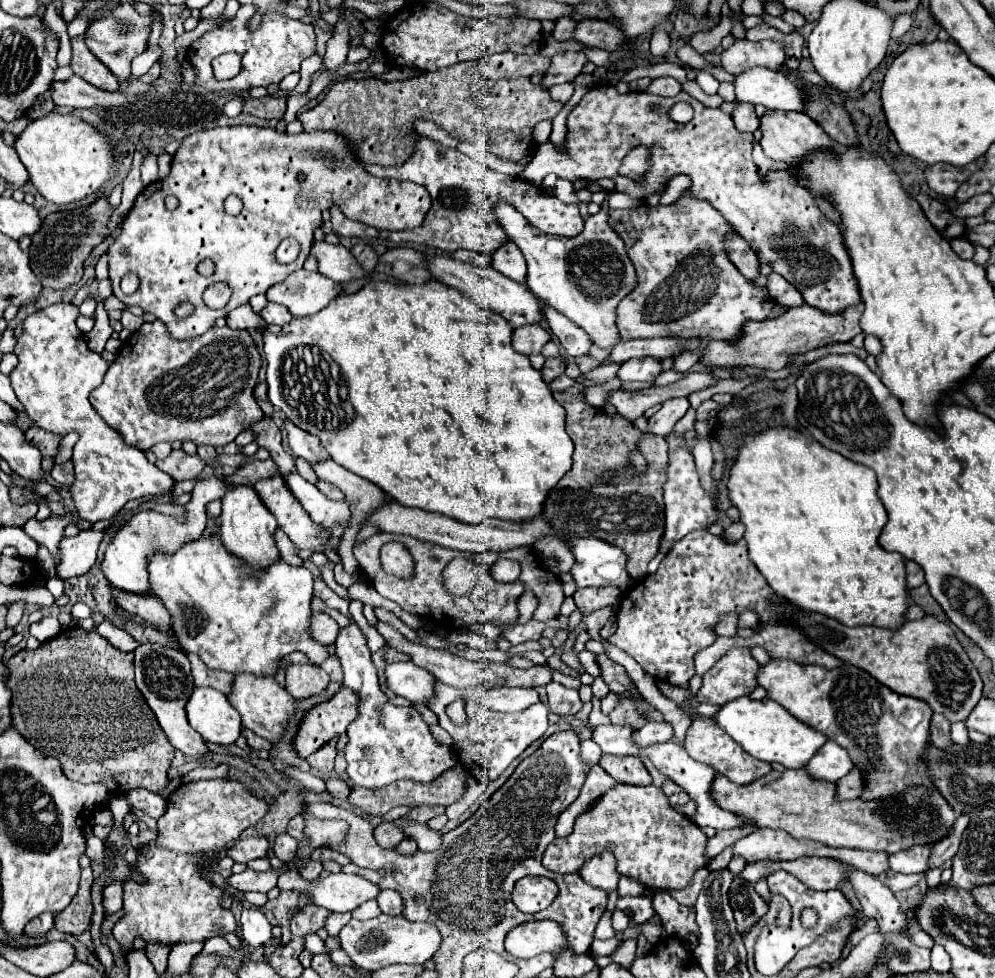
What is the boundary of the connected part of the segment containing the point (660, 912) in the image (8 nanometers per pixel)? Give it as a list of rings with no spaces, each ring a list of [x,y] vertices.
[[[657,892],[653,896],[653,908],[657,916],[661,918],[661,924],[665,932],[673,938],[685,938],[687,934],[699,934],[693,908],[691,906],[681,906],[675,902],[669,892]]]

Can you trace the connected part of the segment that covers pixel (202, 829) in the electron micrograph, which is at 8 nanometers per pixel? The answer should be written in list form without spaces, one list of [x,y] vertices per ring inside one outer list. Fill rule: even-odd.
[[[199,780],[179,786],[167,802],[167,812],[159,818],[159,840],[155,844],[147,844],[137,852],[137,870],[147,878],[147,884],[137,884],[133,880],[123,882],[123,910],[125,916],[115,924],[113,936],[125,950],[133,950],[135,936],[143,936],[147,942],[159,944],[177,944],[177,942],[205,942],[207,938],[217,936],[215,930],[221,928],[225,932],[235,930],[235,918],[231,910],[221,908],[219,900],[223,890],[207,882],[201,872],[209,872],[209,858],[217,862],[221,850],[239,838],[239,834],[255,826],[267,812],[269,804],[263,798],[255,798],[241,782],[235,780]],[[203,860],[203,866],[197,862]]]

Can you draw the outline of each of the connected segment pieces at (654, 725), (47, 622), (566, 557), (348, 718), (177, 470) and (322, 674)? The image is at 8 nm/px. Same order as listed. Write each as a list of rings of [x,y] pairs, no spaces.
[[[647,722],[641,730],[633,734],[633,742],[643,746],[655,744],[655,742],[667,742],[673,738],[673,728],[669,722]]]
[[[43,618],[37,624],[31,624],[31,636],[35,636],[39,642],[47,642],[49,638],[57,636],[61,632],[61,624],[57,622],[57,618]]]
[[[543,538],[543,540],[539,540],[533,548],[535,548],[541,556],[557,560],[557,568],[559,568],[559,570],[557,570],[557,576],[569,572],[571,566],[575,564],[575,558],[573,558],[571,550],[569,550],[561,540],[557,540],[557,538]]]
[[[345,686],[329,702],[315,706],[305,716],[295,738],[295,748],[299,756],[307,758],[323,744],[327,744],[335,734],[347,730],[347,726],[357,718],[357,708],[357,694],[349,692]]]
[[[173,450],[165,460],[157,460],[155,464],[163,472],[167,472],[175,482],[195,480],[205,468],[205,462],[199,456],[189,456],[183,450]]]
[[[289,666],[285,690],[295,698],[311,698],[327,690],[329,674],[319,666]]]

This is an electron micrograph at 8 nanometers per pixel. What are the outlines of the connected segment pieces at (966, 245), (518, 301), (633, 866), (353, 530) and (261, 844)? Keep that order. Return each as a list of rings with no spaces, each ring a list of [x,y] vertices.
[[[953,238],[953,240],[951,240],[951,248],[953,248],[953,252],[955,252],[959,258],[965,258],[965,260],[973,258],[973,254],[975,254],[973,244],[971,244],[969,240],[965,240],[965,238]]]
[[[431,256],[427,260],[427,264],[429,264],[429,272],[439,282],[443,282],[451,288],[457,288],[463,296],[473,298],[475,304],[503,316],[513,328],[519,328],[523,324],[539,324],[543,320],[543,302],[537,300],[525,284],[509,280],[507,276],[503,276],[501,272],[497,272],[491,266],[479,268],[479,266],[471,266],[465,262],[457,262],[451,256]]]
[[[617,784],[613,790],[597,798],[589,812],[577,816],[573,834],[555,838],[547,846],[543,866],[561,874],[579,872],[583,862],[603,850],[611,850],[617,856],[619,874],[637,878],[645,888],[685,888],[695,870],[707,864],[707,858],[703,856],[705,844],[707,836],[697,824],[667,804],[661,788]]]
[[[327,460],[327,462],[321,462],[321,464],[315,464],[313,468],[315,468],[317,478],[335,484],[335,486],[345,494],[345,500],[347,500],[349,506],[351,506],[351,512],[353,512],[353,514],[351,514],[349,528],[345,530],[345,534],[343,534],[343,538],[341,538],[341,544],[339,544],[339,556],[341,556],[341,560],[343,560],[343,568],[345,568],[349,574],[353,574],[353,572],[359,570],[359,564],[357,564],[355,556],[351,554],[351,548],[353,548],[353,544],[355,544],[355,540],[357,540],[357,534],[359,534],[359,530],[361,530],[361,522],[365,522],[367,516],[373,514],[377,508],[385,506],[385,492],[383,492],[381,488],[373,486],[369,480],[363,480],[361,476],[357,476],[357,474],[345,470],[343,466],[335,464],[333,460]]]
[[[257,836],[257,838],[245,838],[245,840],[237,840],[233,846],[227,848],[227,856],[233,858],[235,862],[251,862],[255,858],[263,858],[267,854],[269,842],[265,836]]]

